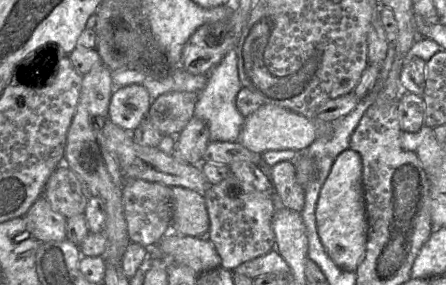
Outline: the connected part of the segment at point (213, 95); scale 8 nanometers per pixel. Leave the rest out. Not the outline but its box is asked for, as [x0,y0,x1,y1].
[194,49,245,142]

